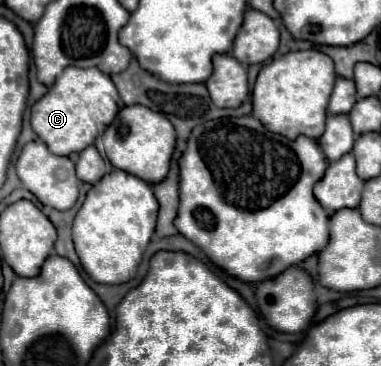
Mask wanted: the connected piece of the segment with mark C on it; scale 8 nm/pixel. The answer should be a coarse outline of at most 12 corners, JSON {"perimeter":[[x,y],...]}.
{"perimeter":[[67,66],[31,106],[53,154],[91,146],[119,110],[99,68]]}

